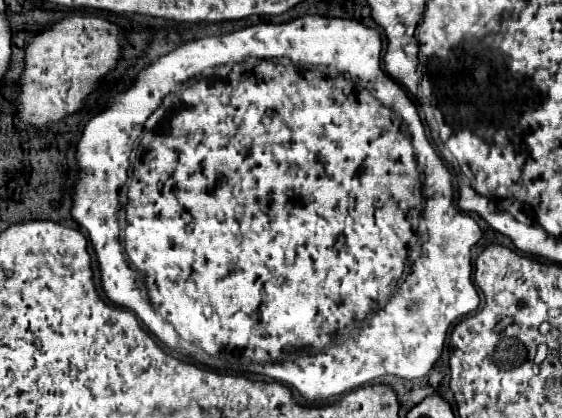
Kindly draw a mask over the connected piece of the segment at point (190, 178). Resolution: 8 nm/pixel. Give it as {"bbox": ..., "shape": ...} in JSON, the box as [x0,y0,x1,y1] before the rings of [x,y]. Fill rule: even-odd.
{"bbox":[70,16,482,402],"shape":[[[300,16],[300,18],[296,18],[296,20],[290,20],[290,22],[284,22],[284,24],[266,24],[266,22],[260,22],[260,24],[254,24],[254,26],[248,26],[248,28],[242,28],[242,30],[238,30],[238,32],[230,32],[230,34],[224,34],[224,36],[210,36],[210,38],[200,38],[200,40],[192,40],[192,42],[186,42],[186,44],[182,44],[182,46],[178,46],[178,48],[176,48],[176,50],[172,50],[172,52],[168,52],[168,54],[164,54],[164,56],[160,56],[160,58],[156,58],[156,60],[152,60],[152,62],[150,62],[150,66],[146,66],[146,68],[142,68],[142,70],[140,70],[140,72],[138,72],[138,76],[136,76],[136,78],[134,78],[134,82],[132,82],[132,86],[130,86],[130,88],[128,88],[128,90],[124,90],[124,92],[118,92],[118,94],[116,94],[116,96],[112,96],[112,98],[110,98],[110,100],[108,100],[108,108],[106,108],[106,110],[104,110],[104,112],[102,112],[102,114],[96,114],[96,116],[92,116],[92,118],[90,118],[90,120],[88,120],[88,122],[86,122],[86,126],[84,126],[84,130],[82,130],[82,136],[80,136],[80,140],[78,140],[78,144],[76,144],[76,162],[78,162],[78,180],[76,180],[76,184],[74,184],[74,186],[72,186],[72,210],[70,210],[70,214],[72,214],[72,218],[74,218],[74,222],[76,222],[76,224],[80,224],[80,226],[82,226],[82,228],[84,228],[84,230],[86,230],[86,232],[88,232],[88,238],[90,238],[90,242],[92,242],[92,248],[94,248],[94,252],[96,252],[96,258],[98,258],[98,270],[100,270],[100,282],[102,282],[102,288],[104,288],[104,292],[106,292],[106,296],[108,296],[108,300],[110,300],[110,302],[114,302],[114,306],[118,306],[118,308],[128,308],[128,310],[130,310],[130,312],[134,312],[134,314],[136,314],[136,316],[140,316],[140,318],[142,318],[142,322],[144,322],[144,326],[146,326],[146,328],[148,328],[148,330],[150,330],[150,332],[152,332],[152,334],[154,334],[154,326],[156,326],[156,328],[158,328],[158,330],[156,330],[156,334],[158,334],[158,338],[160,338],[160,340],[162,340],[162,342],[164,342],[164,344],[166,344],[166,346],[168,346],[168,348],[172,348],[172,350],[178,350],[178,352],[182,352],[182,354],[188,354],[188,356],[192,356],[192,358],[196,358],[196,360],[198,360],[198,362],[200,362],[200,364],[206,364],[206,366],[210,366],[210,368],[216,368],[216,370],[236,370],[236,372],[244,372],[244,370],[246,370],[246,372],[252,372],[252,374],[260,374],[260,376],[268,376],[268,378],[272,378],[272,380],[276,380],[276,382],[280,382],[280,384],[284,384],[284,386],[288,386],[288,388],[292,388],[292,390],[296,390],[296,392],[298,392],[298,394],[300,394],[300,396],[302,396],[302,398],[306,398],[306,400],[308,400],[308,402],[316,402],[316,400],[328,400],[328,398],[334,398],[334,396],[340,396],[340,394],[346,394],[346,392],[352,392],[352,390],[354,390],[354,388],[358,388],[358,386],[364,386],[364,384],[368,384],[368,382],[372,382],[372,380],[376,380],[376,378],[380,378],[380,376],[386,376],[386,374],[390,374],[390,376],[396,376],[396,378],[402,378],[402,380],[414,380],[414,378],[420,378],[420,376],[426,376],[426,374],[428,374],[428,372],[430,372],[430,368],[432,368],[432,366],[434,366],[434,362],[436,362],[436,360],[438,360],[438,358],[440,358],[440,354],[442,354],[442,346],[444,346],[444,340],[446,340],[446,332],[448,332],[448,328],[450,328],[450,326],[452,326],[452,324],[456,324],[456,322],[458,322],[458,320],[462,320],[462,318],[464,318],[464,316],[466,316],[466,314],[470,314],[470,312],[474,312],[474,310],[476,310],[476,308],[478,308],[478,304],[480,304],[480,296],[478,296],[478,292],[476,292],[476,286],[474,286],[474,284],[472,284],[472,264],[470,264],[470,256],[472,256],[472,246],[474,246],[474,244],[476,244],[476,242],[478,242],[478,240],[480,240],[480,238],[482,238],[482,230],[480,230],[480,226],[478,226],[478,224],[476,224],[476,220],[474,220],[474,218],[472,218],[472,216],[470,216],[470,214],[464,214],[464,212],[460,212],[460,210],[458,210],[458,208],[456,208],[456,204],[454,204],[454,182],[452,182],[452,174],[450,174],[450,170],[448,170],[448,168],[446,168],[446,166],[444,166],[444,160],[442,160],[442,158],[440,158],[440,156],[438,156],[438,154],[436,154],[436,152],[434,152],[434,148],[432,148],[432,144],[430,144],[430,142],[428,142],[428,138],[426,138],[426,130],[424,130],[424,126],[422,126],[422,120],[420,120],[420,116],[418,116],[418,110],[416,110],[416,106],[414,106],[414,102],[412,102],[412,100],[410,100],[410,98],[408,98],[408,94],[406,94],[406,92],[404,92],[404,90],[402,90],[402,88],[400,88],[400,84],[396,84],[396,82],[394,82],[394,78],[392,78],[392,76],[388,76],[388,72],[386,72],[386,70],[384,70],[384,68],[382,68],[382,58],[380,58],[380,54],[382,54],[382,40],[380,40],[380,32],[378,32],[378,28],[370,28],[370,26],[366,26],[366,24],[362,24],[362,22],[358,22],[358,20],[348,20],[348,18],[326,18],[326,16]],[[168,92],[174,92],[174,94],[172,94],[172,106],[170,106],[170,108],[166,108],[166,110],[164,110],[164,116],[162,116],[162,118],[160,118],[160,120],[158,120],[158,124],[156,124],[156,126],[154,126],[154,128],[152,128],[152,130],[150,130],[150,132],[142,132],[142,126],[144,126],[144,122],[146,122],[146,118],[148,118],[148,116],[150,116],[150,114],[152,114],[152,112],[154,112],[154,110],[156,110],[156,108],[158,108],[158,106],[160,106],[160,100],[162,100],[162,98],[164,98],[164,96],[166,96],[166,94],[168,94]],[[128,164],[130,164],[130,172],[132,172],[132,176],[130,176],[130,184],[128,184],[128,202],[126,202],[126,228],[124,228],[124,246],[126,246],[126,252],[124,252],[124,246],[122,246],[122,242],[120,242],[120,240],[118,240],[118,236],[120,236],[120,230],[118,230],[118,188],[120,188],[120,186],[122,186],[122,184],[124,184],[124,182],[126,182],[126,178],[128,178],[128,174],[126,174],[126,172],[128,172]],[[422,214],[424,214],[424,220],[426,220],[426,228],[428,228],[428,234],[430,234],[430,238],[428,238],[428,242],[426,242],[426,244],[424,244],[424,246],[422,246],[422,254],[420,254],[420,258],[418,258],[418,260],[416,260],[416,264],[414,264],[414,266],[412,266],[412,272],[410,272],[410,274],[408,274],[408,278],[406,278],[406,280],[404,280],[404,282],[402,282],[402,278],[405,278],[405,276],[406,276],[406,275],[407,275],[407,273],[408,273],[408,271],[409,271],[409,270],[410,270],[410,266],[411,266],[411,265],[412,265],[412,264],[409,264],[409,263],[408,263],[408,261],[407,261],[407,258],[408,258],[408,256],[410,256],[410,250],[412,250],[412,246],[414,246],[414,245],[415,245],[415,244],[416,244],[416,240],[418,240],[418,222],[420,222],[420,218],[422,218]],[[382,302],[388,302],[388,304],[386,304],[386,306],[384,306],[384,308],[382,308],[382,310],[380,310],[380,312],[376,312],[376,314],[374,314],[374,318],[372,318],[372,322],[370,322],[370,324],[368,324],[368,326],[362,326],[362,320],[364,320],[364,318],[368,318],[368,314],[370,314],[370,312],[374,312],[374,306],[382,306]]]}

